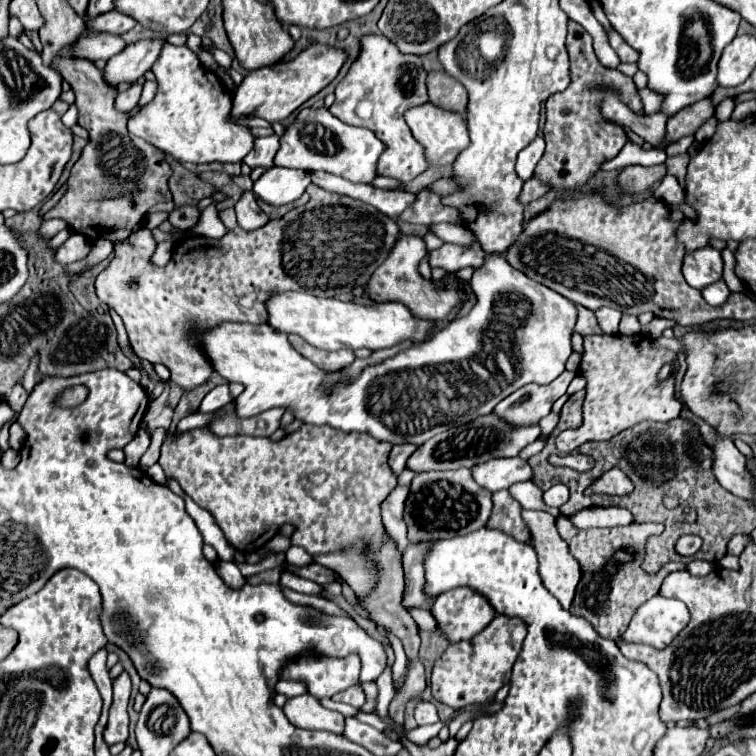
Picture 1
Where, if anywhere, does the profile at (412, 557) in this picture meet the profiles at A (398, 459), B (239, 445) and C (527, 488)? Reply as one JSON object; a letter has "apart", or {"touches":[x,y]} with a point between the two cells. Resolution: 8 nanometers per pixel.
{"A":"apart","B":{"touches":[403,584]},"C":"apart"}

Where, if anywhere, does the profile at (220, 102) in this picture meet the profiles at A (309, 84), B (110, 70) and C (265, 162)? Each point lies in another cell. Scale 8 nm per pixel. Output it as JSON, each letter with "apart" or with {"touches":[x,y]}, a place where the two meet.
{"A":{"touches":[230,106]},"B":{"touches":[158,55]},"C":{"touches":[250,150]}}

